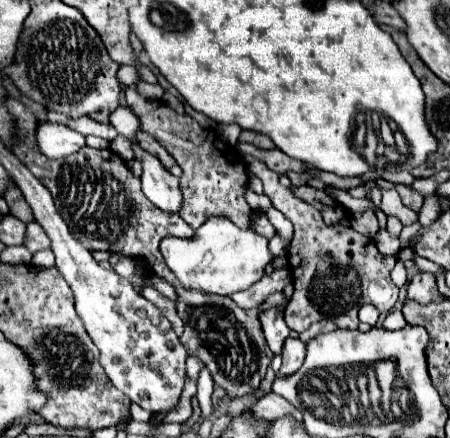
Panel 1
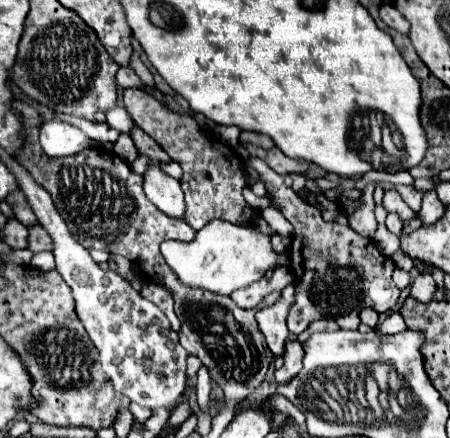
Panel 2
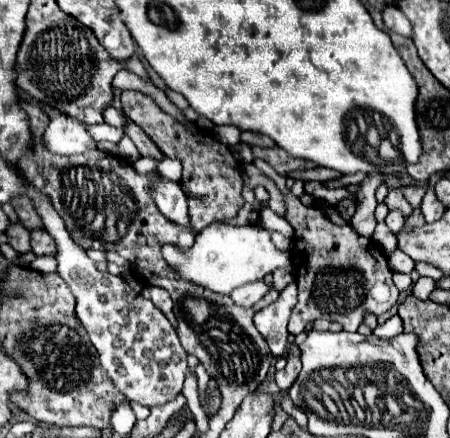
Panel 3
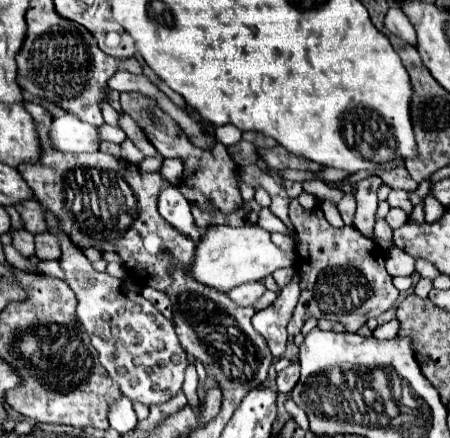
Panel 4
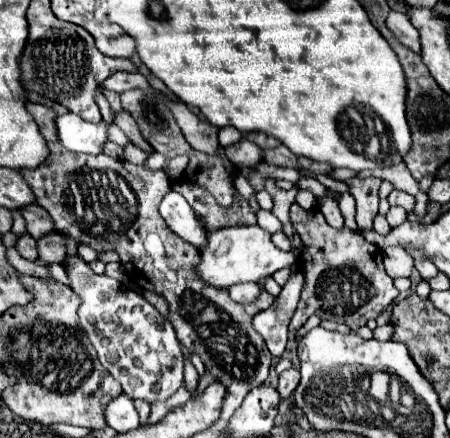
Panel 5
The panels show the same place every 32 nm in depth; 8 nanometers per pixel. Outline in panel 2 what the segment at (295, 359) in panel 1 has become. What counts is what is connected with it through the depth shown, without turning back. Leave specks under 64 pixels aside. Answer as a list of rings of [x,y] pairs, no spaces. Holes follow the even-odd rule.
[[[288,340],[282,358],[284,358],[284,366],[280,370],[276,370],[276,382],[288,382],[292,376],[296,376],[300,372],[302,358],[304,358],[302,342]]]

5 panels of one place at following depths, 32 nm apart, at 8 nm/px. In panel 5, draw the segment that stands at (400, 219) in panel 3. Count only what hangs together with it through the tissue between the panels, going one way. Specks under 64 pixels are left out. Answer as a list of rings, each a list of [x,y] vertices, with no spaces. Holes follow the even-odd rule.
[[[400,206],[390,208],[388,214],[386,214],[386,220],[388,220],[388,224],[390,224],[392,228],[400,226],[400,224],[406,220],[406,212],[404,212],[404,208],[400,208]]]

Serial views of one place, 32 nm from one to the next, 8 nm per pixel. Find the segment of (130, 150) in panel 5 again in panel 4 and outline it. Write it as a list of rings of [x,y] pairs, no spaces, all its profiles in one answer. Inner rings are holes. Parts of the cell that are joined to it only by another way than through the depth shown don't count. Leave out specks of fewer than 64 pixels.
[[[128,138],[120,144],[120,150],[122,150],[122,158],[128,160],[130,164],[138,164],[140,160],[144,160],[144,154]]]

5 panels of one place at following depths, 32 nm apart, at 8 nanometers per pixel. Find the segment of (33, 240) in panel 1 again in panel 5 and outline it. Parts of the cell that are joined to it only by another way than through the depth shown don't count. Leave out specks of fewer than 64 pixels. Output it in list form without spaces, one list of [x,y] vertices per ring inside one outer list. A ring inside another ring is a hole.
[[[50,232],[36,240],[38,258],[42,262],[62,262],[64,260],[64,238],[58,232]]]

